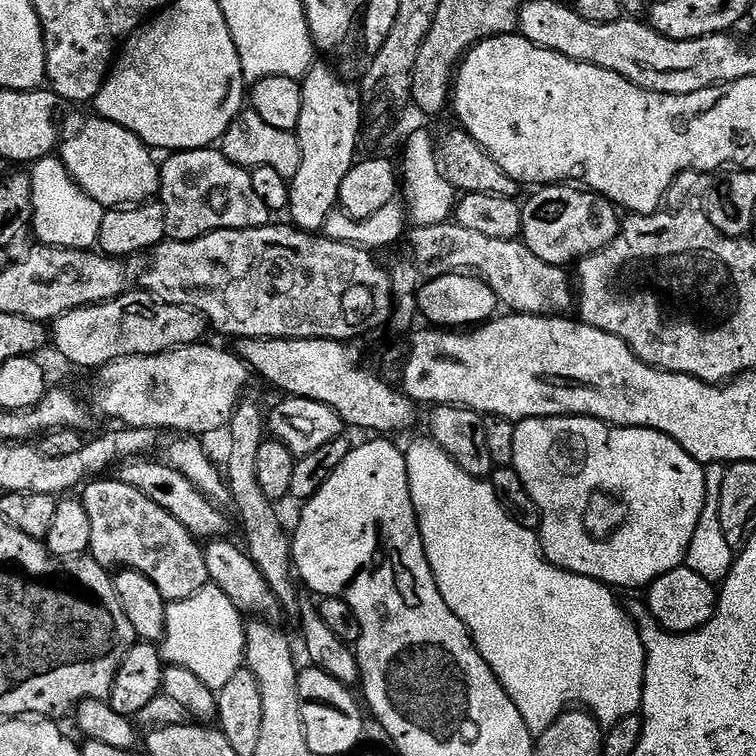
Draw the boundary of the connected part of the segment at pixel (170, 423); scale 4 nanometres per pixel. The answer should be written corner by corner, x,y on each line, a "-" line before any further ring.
204,343
168,348
156,356
123,356
105,364
99,369
100,385
96,388
101,410
130,428
177,428
180,434
201,434
210,431
215,424
223,425
242,399
240,391
248,384
250,369
235,351
227,352

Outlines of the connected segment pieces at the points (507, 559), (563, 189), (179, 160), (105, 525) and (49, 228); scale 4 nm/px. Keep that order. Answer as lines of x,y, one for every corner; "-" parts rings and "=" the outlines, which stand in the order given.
425,438
416,440
409,448
406,448
406,466
408,467
408,489
410,498
414,502
416,511
416,521
422,534
422,542
426,550
426,558
430,562
430,570
438,582
438,590
442,598
446,598
446,606
454,610
454,614
466,626
466,630
472,636
474,646
478,654
490,666
490,670
498,678
498,682
510,694
514,706
518,706
518,714
526,722
526,726
534,734
539,734
547,730
553,720
557,720
561,712
569,706
583,706
587,711
595,716
602,726
616,724
622,718
635,716
640,712
640,703
644,693
644,667
646,666
646,654
642,646
640,632
636,628
636,622
622,605
616,601
617,593
609,585
589,576
579,576
573,572
568,572
565,568
559,568
557,564
551,562
540,551
540,538
535,531
527,528
527,523
521,522
513,513
504,507
500,497
492,488
487,479
466,474
466,470
458,467
452,459
447,456
441,448
436,445
435,440
=
564,182
540,186
533,192
536,193
528,201
523,201
520,209
520,231
524,245
530,250
534,250
534,254
538,258
542,258
542,262
568,266
571,260
579,261
581,258
587,258
607,249
621,231
621,217
616,217
617,205
598,192
581,190
579,187
569,186
=
192,146
187,150
173,151
172,154
165,164
159,165
158,200
164,205
164,231
167,239
190,240
219,228
261,228
263,224
269,223
268,207
254,191
254,182
247,167
226,159
223,151
216,149
215,152
212,146
=
93,478
82,488
84,509
90,518
90,555
105,566
116,564
146,574
169,602
185,600
209,587
201,541
142,490
119,478
104,479
=
49,154
31,165
32,178
32,210
30,221
36,231
37,241
43,244
53,244
56,248
79,248
92,246
99,241
100,226
106,208
76,184
75,178
66,170
66,166
55,155

